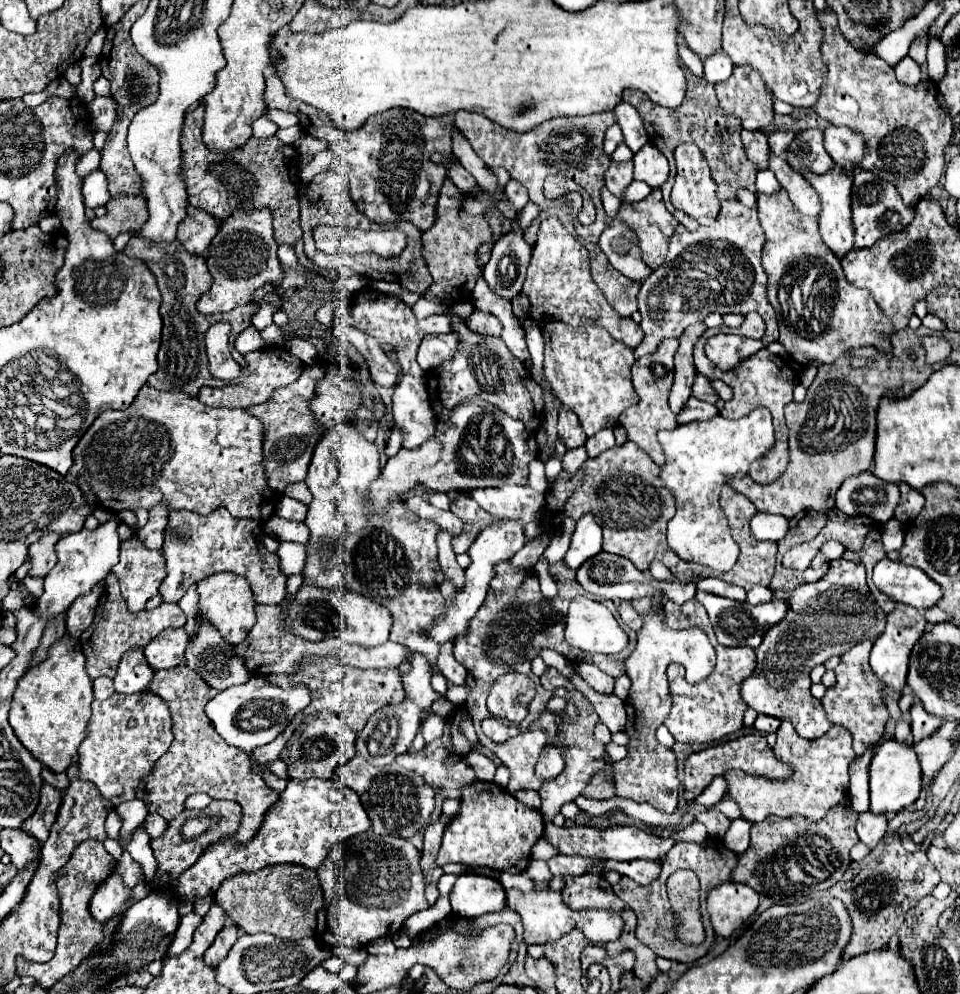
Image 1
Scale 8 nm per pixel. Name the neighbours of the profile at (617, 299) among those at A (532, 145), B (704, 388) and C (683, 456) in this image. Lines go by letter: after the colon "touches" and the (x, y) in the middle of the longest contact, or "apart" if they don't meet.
A: touches (589, 242)
B: apart
C: apart

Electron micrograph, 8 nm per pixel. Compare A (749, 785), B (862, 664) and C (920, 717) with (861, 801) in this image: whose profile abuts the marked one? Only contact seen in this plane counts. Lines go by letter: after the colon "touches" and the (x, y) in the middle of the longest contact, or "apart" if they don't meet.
A: touches (849, 776)
B: touches (865, 750)
C: apart

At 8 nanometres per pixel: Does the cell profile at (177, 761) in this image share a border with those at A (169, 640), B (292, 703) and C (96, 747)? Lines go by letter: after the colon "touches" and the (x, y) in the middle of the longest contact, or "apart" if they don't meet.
A: touches (169, 668)
B: touches (236, 746)
C: touches (170, 743)

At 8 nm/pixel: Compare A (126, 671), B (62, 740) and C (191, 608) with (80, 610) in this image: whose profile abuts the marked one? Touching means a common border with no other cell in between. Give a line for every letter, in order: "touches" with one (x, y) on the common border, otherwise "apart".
A: apart
B: touches (72, 636)
C: apart

